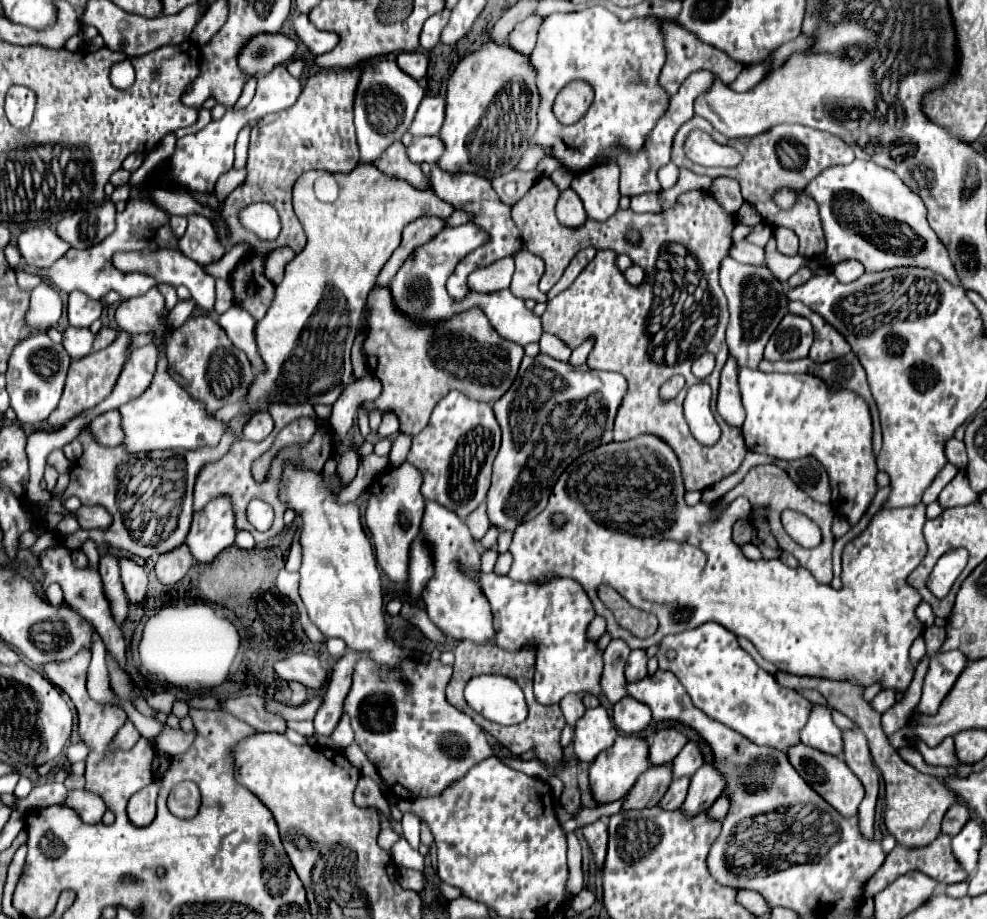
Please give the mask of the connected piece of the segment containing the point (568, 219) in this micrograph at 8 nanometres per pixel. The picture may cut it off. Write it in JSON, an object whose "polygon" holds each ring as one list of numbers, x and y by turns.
{"polygon":[[571,188,563,190,557,200,557,220,563,226,575,226,575,228,583,226,583,222,587,220,583,202]]}

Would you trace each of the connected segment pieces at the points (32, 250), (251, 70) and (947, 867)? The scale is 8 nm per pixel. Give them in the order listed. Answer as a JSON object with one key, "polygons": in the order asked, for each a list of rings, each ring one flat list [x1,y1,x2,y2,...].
{"polygons":[[[43,223,26,229,19,236,17,246,23,260,35,268,49,268,69,250,69,244]],[[261,32,243,44,243,48,237,54,237,64,247,78,251,76,259,78,269,74,275,66,293,60,297,48,299,48,297,42,281,32,277,34]],[[939,834,935,838,933,844,929,844,927,848,899,848,895,846,889,854,887,854,887,860,883,862,883,868,879,868,879,872,873,876,873,880,867,884,867,888,863,891,863,898,873,898,877,892,881,892,885,886,891,884,891,880,897,880,899,876,907,874,907,872,913,872,913,870,919,870,923,874,927,874,929,878,941,882,941,884,957,884,957,882,963,882,967,880,967,872,961,868,961,864,957,862,957,858,953,856,953,850,951,850,951,836,947,834]]]}

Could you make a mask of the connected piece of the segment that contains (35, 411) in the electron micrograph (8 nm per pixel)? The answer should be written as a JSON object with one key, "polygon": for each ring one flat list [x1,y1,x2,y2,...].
{"polygon":[[35,334,23,340,19,346,15,346,5,376,7,376,7,390,11,396,11,408,15,410,17,420,21,424,41,424,57,408,69,364,71,358,67,356,63,344,51,342,47,334]]}

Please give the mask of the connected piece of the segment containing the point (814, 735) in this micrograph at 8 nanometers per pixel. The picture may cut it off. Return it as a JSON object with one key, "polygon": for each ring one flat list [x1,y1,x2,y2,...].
{"polygon":[[819,704,811,708,809,720,799,732,799,742,815,750,839,756,839,748,843,748,843,738,841,730,831,720,831,708]]}

